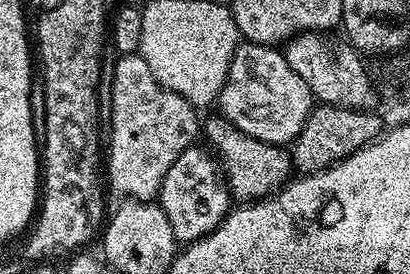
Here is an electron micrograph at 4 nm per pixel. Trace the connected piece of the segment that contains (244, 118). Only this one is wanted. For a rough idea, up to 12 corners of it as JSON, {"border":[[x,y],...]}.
{"border":[[245,41],[216,100],[256,141],[293,144],[315,106],[277,46]]}

